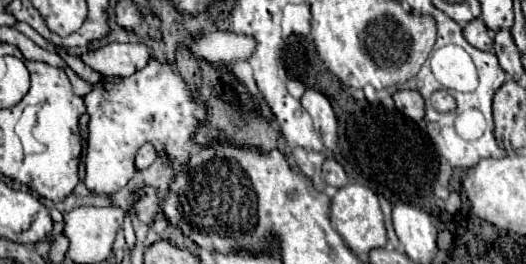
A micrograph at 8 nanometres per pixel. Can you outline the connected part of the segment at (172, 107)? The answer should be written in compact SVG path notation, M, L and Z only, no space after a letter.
M155 57L129 79L95 83L83 101L89 115L87 175L83 181L89 191L99 195L113 195L133 179L133 159L143 143L153 143L161 157L171 157L169 167L175 175L185 171L191 157L187 143L207 119L205 105L195 99L189 85L179 77L177 67L173 63L161 63Z

